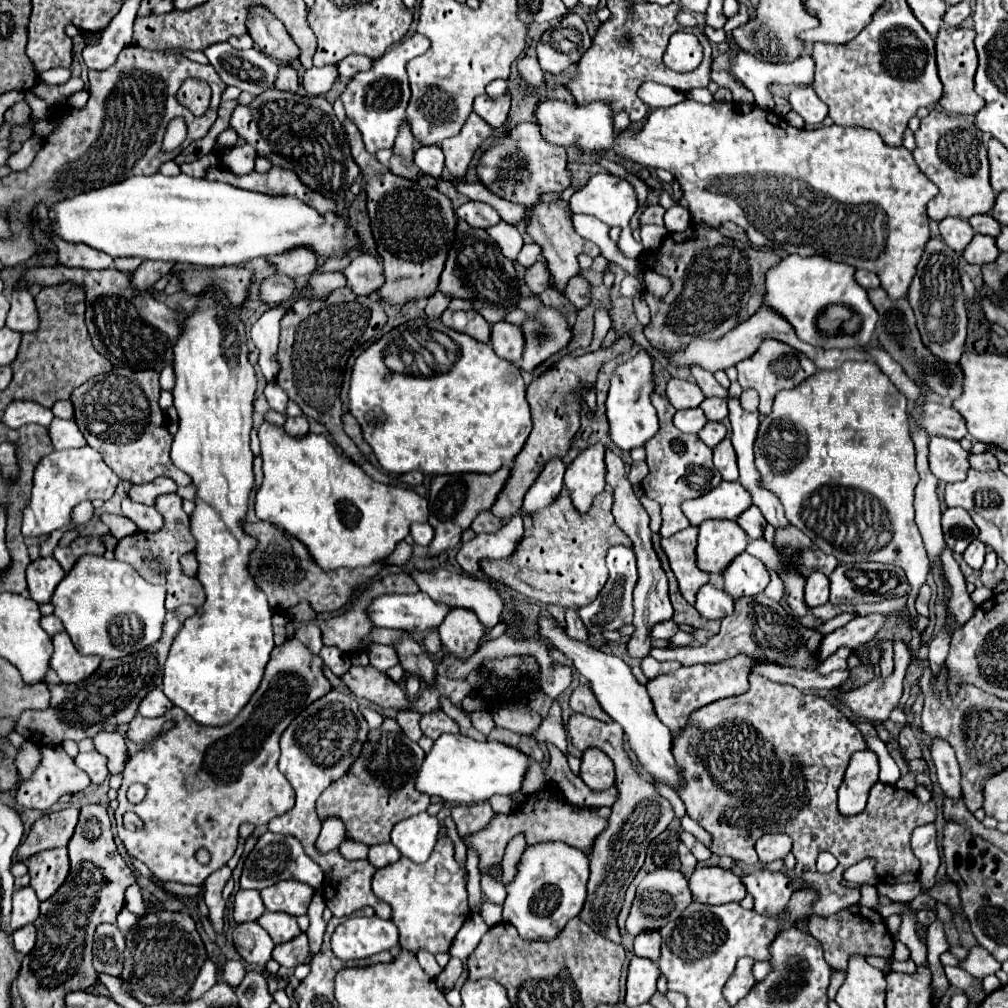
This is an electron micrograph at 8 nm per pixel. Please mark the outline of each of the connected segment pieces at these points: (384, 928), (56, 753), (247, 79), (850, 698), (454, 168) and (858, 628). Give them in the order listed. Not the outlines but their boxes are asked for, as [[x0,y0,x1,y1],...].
[[332,918,398,962],[16,744,90,810],[204,42,278,96],[842,642,910,722],[442,112,492,178],[816,616,886,662]]

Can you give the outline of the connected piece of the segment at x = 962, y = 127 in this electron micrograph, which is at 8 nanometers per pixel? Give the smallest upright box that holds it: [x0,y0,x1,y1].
[912,110,996,220]

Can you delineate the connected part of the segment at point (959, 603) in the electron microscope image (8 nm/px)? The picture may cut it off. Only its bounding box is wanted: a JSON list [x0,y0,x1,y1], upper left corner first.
[942,546,976,632]

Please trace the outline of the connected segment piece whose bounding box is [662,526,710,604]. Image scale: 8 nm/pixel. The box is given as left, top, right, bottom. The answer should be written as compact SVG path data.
M688 526L686 530L670 538L662 538L662 550L668 556L670 568L678 580L682 596L690 604L694 604L700 586L704 586L710 580L710 576L696 566L696 538L698 528L694 526Z

